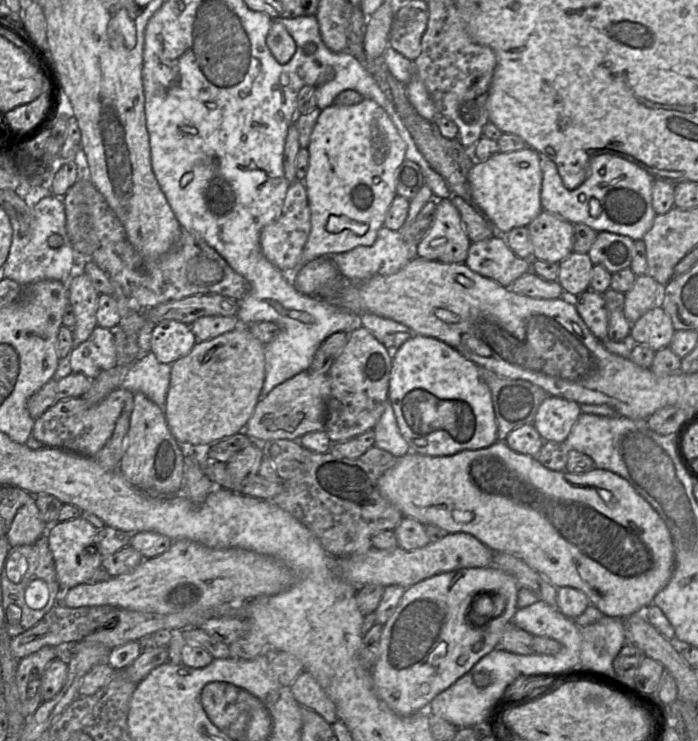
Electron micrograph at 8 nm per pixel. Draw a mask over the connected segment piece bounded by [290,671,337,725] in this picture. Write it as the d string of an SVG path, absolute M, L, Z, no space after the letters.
M304 671L298 675L290 685L290 690L301 706L313 710L331 725L336 722L337 712L334 702L309 672Z

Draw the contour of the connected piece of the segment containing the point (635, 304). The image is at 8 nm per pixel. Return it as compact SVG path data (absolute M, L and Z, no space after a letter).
M647 274L636 277L632 288L624 294L624 315L631 325L659 303L662 287Z

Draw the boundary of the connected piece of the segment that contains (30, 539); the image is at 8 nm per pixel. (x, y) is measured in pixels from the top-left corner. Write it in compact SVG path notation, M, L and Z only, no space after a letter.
M35 498L20 507L10 525L7 538L10 547L34 543L47 532L48 526L40 518Z

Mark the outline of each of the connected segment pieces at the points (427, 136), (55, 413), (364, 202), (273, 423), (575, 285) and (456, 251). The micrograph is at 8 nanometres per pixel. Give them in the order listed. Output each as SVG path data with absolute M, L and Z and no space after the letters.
M411 104L410 106L413 111L411 115L409 115L406 118L403 118L402 122L411 133L413 140L416 146L418 147L419 151L428 161L430 167L442 176L453 196L459 196L462 199L464 199L467 203L474 206L472 193L468 182L468 173L476 162L482 162L482 161L476 161L474 155L472 155L467 148L462 146L458 139L449 140L443 137L440 133L439 127L437 125L437 121L436 122L429 121L421 117Z
M119 387L96 405L89 405L82 397L57 401L35 419L31 435L45 447L94 457L110 439L116 421L123 412L125 399L126 389Z
M364 98L356 105L332 104L322 110L312 131L308 151L309 169L303 184L307 191L311 230L299 268L318 257L345 253L375 242L397 195L397 169L405 160L406 143L385 110L374 100Z
M309 368L279 384L261 398L243 432L253 442L265 442L277 439L299 440L309 432L322 431L329 393L328 375Z
M574 251L559 263L557 282L568 298L590 289L593 266L587 253Z
M450 199L437 201L433 224L427 235L414 246L414 254L422 259L446 264L460 264L466 261L471 244L463 227L460 214Z

